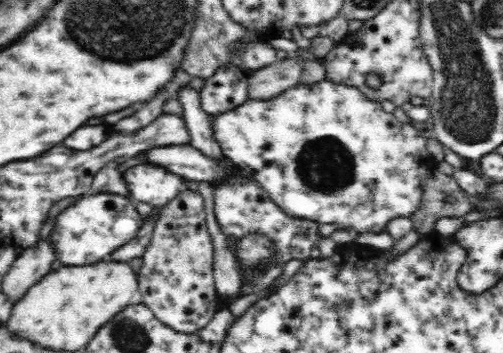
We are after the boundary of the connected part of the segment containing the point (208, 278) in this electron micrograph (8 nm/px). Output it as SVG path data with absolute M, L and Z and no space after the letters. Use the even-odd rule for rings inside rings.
M190 189L181 190L168 204L158 209L152 240L143 254L144 263L140 268L138 301L148 305L150 310L167 326L176 331L197 332L210 323L218 312L218 295L213 272L214 247L207 229L203 196Z

